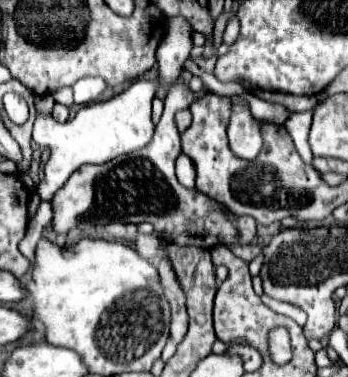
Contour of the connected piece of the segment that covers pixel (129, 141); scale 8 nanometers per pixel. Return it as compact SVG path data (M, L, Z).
M139 79L131 83L129 89L107 101L81 107L77 115L65 123L57 123L53 117L37 115L37 121L33 125L33 137L37 145L51 151L49 161L45 163L45 177L35 187L39 197L43 201L51 201L53 193L81 165L107 163L119 155L145 147L151 141L155 129L155 125L151 123L151 101L155 97L155 91L155 81Z

